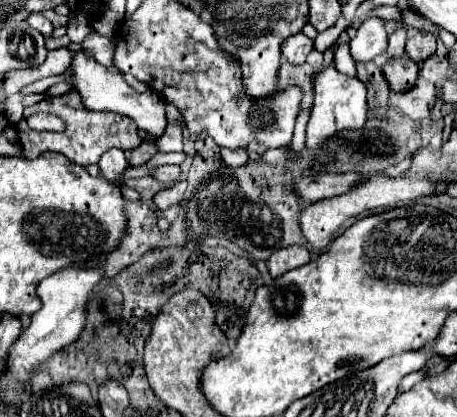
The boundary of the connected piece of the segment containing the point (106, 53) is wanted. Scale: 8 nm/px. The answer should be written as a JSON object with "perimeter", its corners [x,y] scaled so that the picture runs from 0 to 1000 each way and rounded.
{"perimeter":[[[199,79],[186,89],[186,98],[177,108],[199,127],[199,137],[208,137],[208,146],[234,151],[234,161],[247,156],[247,113],[252,108],[243,108],[243,98],[234,89],[225,89],[225,84],[217,89],[212,79]]]}

